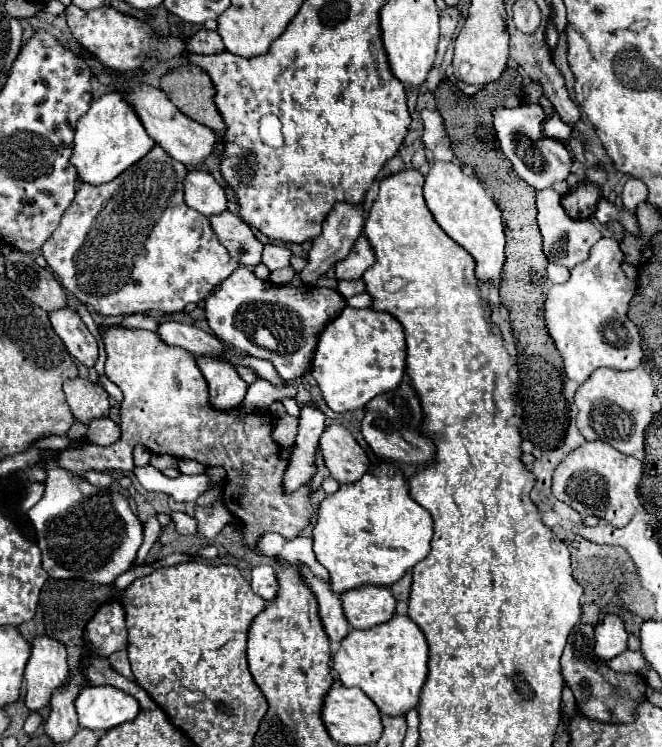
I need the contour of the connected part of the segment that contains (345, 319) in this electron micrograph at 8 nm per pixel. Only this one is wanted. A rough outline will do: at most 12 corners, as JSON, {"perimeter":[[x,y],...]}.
{"perimeter":[[346,307],[312,377],[332,411],[396,389],[406,341],[388,313]]}

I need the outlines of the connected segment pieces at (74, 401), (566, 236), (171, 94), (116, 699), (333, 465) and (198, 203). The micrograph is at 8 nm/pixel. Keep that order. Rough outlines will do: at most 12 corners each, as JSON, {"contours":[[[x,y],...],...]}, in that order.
{"contours":[[[80,377],[64,383],[78,421],[108,415],[108,393]],[[554,189],[536,193],[548,261],[572,269],[602,231],[570,219]],[[196,65],[162,77],[186,117],[222,117],[214,83]],[[86,685],[76,697],[80,727],[108,731],[134,721],[136,697]],[[330,425],[320,449],[330,475],[356,483],[370,457],[342,425]],[[192,169],[186,205],[212,217],[228,211],[228,197],[210,173]]]}

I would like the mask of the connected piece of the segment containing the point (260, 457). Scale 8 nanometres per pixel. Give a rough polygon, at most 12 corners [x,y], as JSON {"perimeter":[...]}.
{"perimeter":[[108,327],[122,437],[60,451],[70,473],[132,451],[224,467],[244,545],[308,527],[268,411],[216,411],[192,353]]}

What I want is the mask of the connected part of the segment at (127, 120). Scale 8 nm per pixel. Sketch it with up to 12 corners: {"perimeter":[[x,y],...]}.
{"perimeter":[[124,93],[76,123],[80,179],[102,185],[154,147]]}

